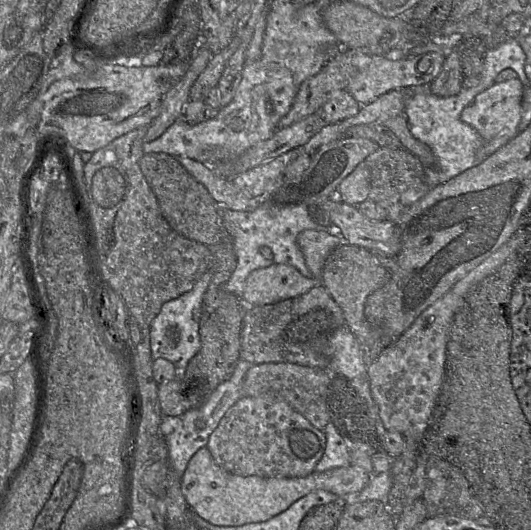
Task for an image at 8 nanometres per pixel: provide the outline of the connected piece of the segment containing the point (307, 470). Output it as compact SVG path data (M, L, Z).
M275 391L241 397L224 415L209 437L207 447L226 471L262 477L304 477L315 471L326 437Z

